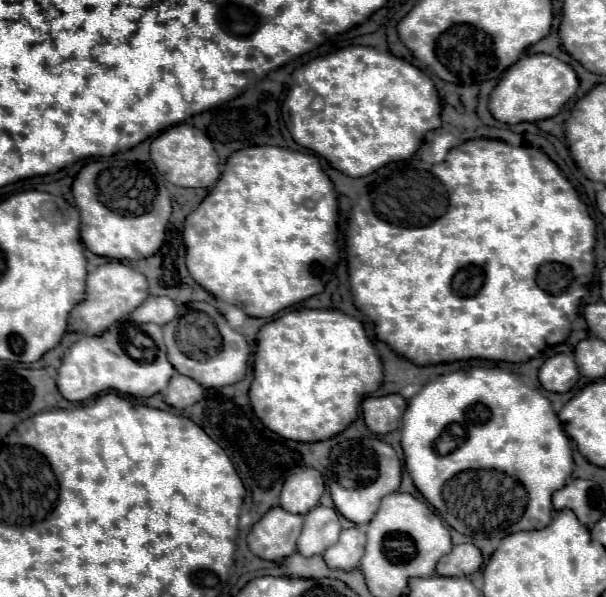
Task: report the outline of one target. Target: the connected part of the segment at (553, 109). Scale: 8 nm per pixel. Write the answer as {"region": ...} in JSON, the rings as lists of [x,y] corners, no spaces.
{"region":[[[526,54],[506,70],[502,80],[490,92],[488,110],[498,122],[504,124],[538,122],[556,116],[560,108],[576,94],[576,90],[578,78],[568,64],[548,54]]]}

